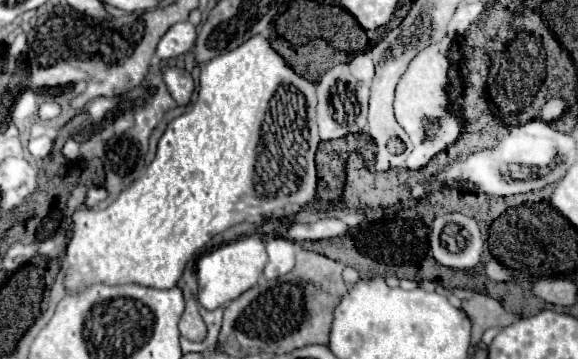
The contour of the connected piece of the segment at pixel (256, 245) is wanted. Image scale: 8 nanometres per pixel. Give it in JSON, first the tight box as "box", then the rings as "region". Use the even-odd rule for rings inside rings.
{"box":[198,236,266,310],"region":[[[246,236],[232,244],[224,244],[198,258],[198,302],[206,310],[216,310],[230,304],[234,298],[258,284],[258,278],[266,266],[266,250],[260,236]]]}

